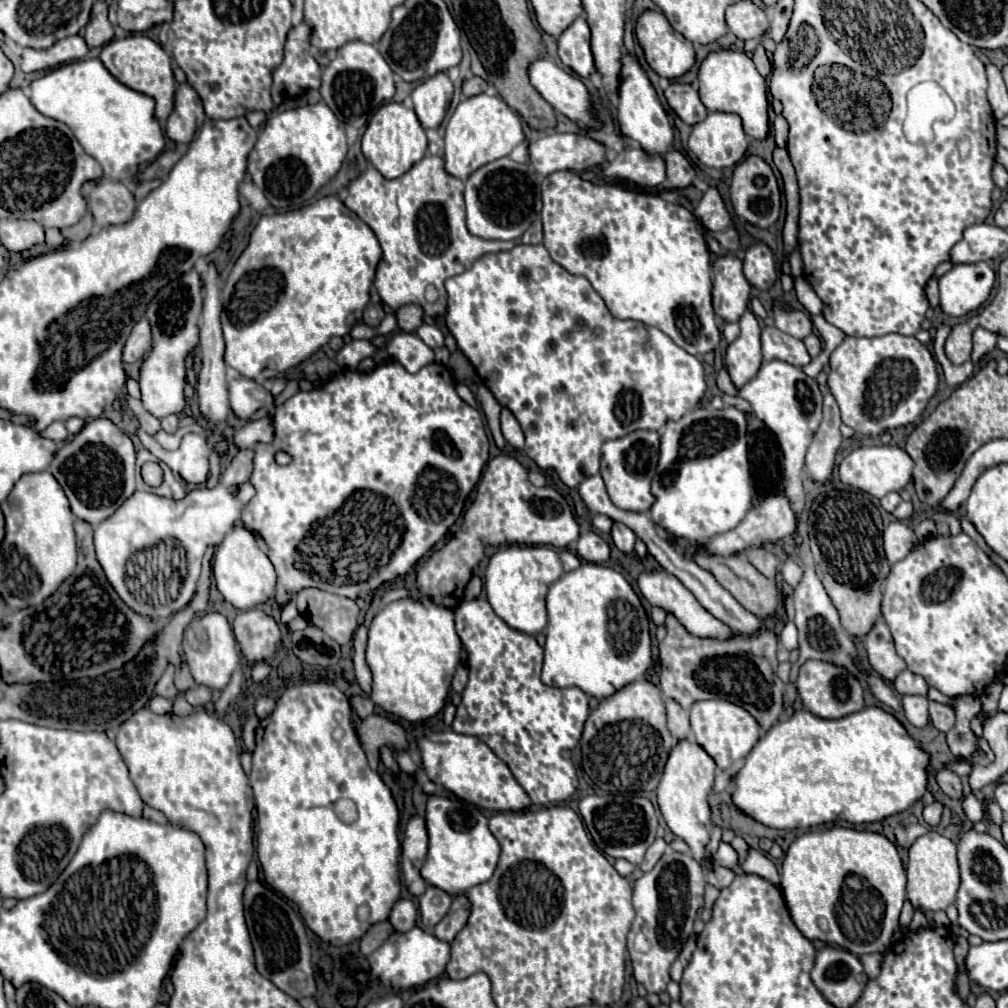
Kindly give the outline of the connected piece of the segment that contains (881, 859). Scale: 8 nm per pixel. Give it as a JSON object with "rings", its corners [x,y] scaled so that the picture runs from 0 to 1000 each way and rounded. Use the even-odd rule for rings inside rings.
{"rings":[[[841,820],[813,821],[782,840],[774,880],[788,918],[800,932],[857,947],[879,943],[897,898],[899,864],[889,838],[877,828]],[[813,910],[821,914],[821,924],[812,918]]]}

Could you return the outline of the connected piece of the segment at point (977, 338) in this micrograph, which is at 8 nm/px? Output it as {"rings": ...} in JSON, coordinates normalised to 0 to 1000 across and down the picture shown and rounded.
{"rings":[[[974,324],[966,326],[966,330],[964,330],[964,338],[966,338],[964,358],[970,360],[980,348],[984,348],[988,344],[988,336],[990,336],[990,332],[980,328],[980,326],[974,326]]]}

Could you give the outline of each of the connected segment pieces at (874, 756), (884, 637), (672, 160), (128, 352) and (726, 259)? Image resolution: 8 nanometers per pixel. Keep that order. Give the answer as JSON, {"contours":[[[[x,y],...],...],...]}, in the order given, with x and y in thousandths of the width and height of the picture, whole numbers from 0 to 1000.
{"contours":[[[[861,701],[835,713],[813,713],[796,703],[780,715],[772,715],[752,733],[736,763],[728,769],[726,797],[744,813],[766,822],[808,820],[821,814],[865,816],[909,797],[919,785],[919,771],[921,749],[883,707]]],[[[875,612],[867,618],[867,622],[857,630],[857,642],[861,648],[861,656],[869,668],[873,668],[877,674],[887,676],[887,672],[899,664],[897,654],[889,648],[887,636],[883,632],[883,626]]],[[[663,150],[659,154],[659,158],[661,158],[663,180],[671,188],[679,188],[679,186],[687,184],[687,178],[690,176],[690,170],[687,168],[687,164],[683,162],[683,158],[675,150]]],[[[141,314],[141,316],[133,322],[127,338],[123,340],[121,358],[123,358],[123,360],[133,360],[133,358],[141,356],[141,352],[149,346],[149,342],[151,342],[151,338],[149,338],[149,322],[145,322],[145,316]]],[[[718,253],[708,259],[706,299],[710,313],[722,320],[732,318],[744,301],[744,281],[738,275],[736,259],[728,253]]]]}

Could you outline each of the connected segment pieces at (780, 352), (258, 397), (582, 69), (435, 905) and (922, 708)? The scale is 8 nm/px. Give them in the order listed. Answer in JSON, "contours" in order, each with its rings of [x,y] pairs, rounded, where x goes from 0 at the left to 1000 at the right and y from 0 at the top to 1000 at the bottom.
{"contours":[[[[772,324],[756,326],[756,352],[760,358],[774,356],[790,364],[798,364],[804,360],[800,342],[786,332],[776,330]]],[[[244,374],[230,376],[226,388],[228,388],[228,404],[238,416],[246,416],[258,404],[266,404],[270,400],[268,388],[264,388],[260,382]]],[[[571,17],[569,23],[554,37],[554,57],[575,76],[591,72],[589,53],[585,49],[585,27],[579,17]]],[[[425,880],[417,888],[417,912],[423,922],[431,922],[446,902],[446,888],[435,880]]],[[[899,689],[895,691],[899,713],[907,721],[919,721],[921,717],[921,693],[915,689]]]]}

